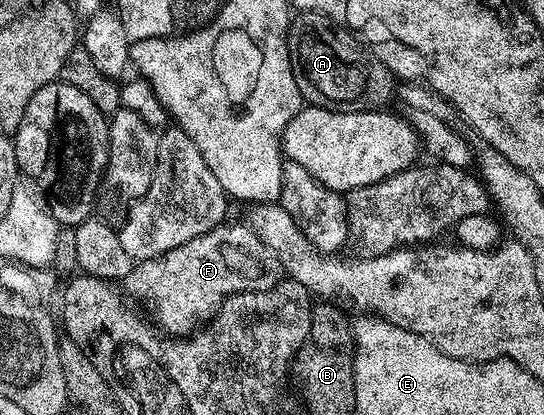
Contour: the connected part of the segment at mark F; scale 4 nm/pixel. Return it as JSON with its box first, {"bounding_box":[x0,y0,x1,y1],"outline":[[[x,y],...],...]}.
{"bounding_box":[124,222,258,338],"outline":[[[222,222],[207,230],[207,234],[199,234],[199,238],[183,242],[183,246],[175,246],[175,250],[167,254],[134,263],[131,274],[125,277],[124,291],[142,296],[153,307],[156,323],[168,335],[181,338],[192,333],[202,321],[216,313],[227,296],[258,291],[257,235],[248,223],[229,223]]]}

